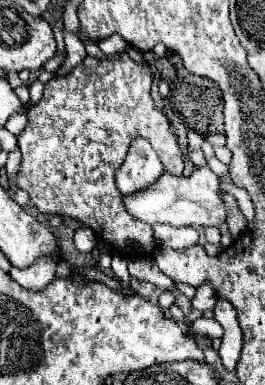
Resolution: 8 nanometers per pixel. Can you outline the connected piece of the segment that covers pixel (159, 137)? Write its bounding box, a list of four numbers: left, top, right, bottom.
[18,54,184,258]

